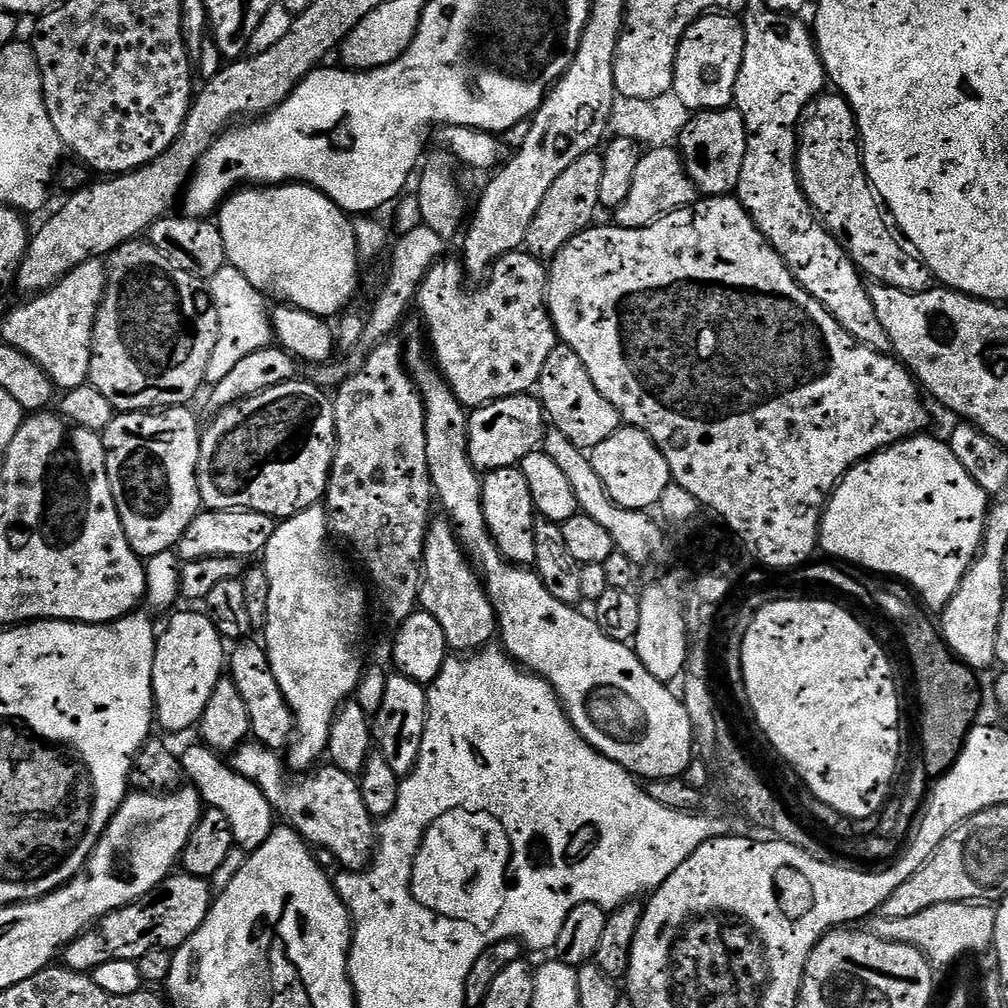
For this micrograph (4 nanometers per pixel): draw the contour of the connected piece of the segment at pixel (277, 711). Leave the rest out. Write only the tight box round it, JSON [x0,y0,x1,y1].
[230,638,294,750]

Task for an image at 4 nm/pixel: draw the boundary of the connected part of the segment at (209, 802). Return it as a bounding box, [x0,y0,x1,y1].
[181,742,276,854]

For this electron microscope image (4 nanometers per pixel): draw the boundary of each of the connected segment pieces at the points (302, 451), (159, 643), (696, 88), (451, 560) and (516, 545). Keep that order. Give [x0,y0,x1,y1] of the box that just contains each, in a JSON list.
[[196,378,336,521],[152,612,226,732],[672,14,744,110],[419,519,498,654],[480,467,538,566]]

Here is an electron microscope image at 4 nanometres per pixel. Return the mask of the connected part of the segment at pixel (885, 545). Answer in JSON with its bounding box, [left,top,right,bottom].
[821,434,990,610]

